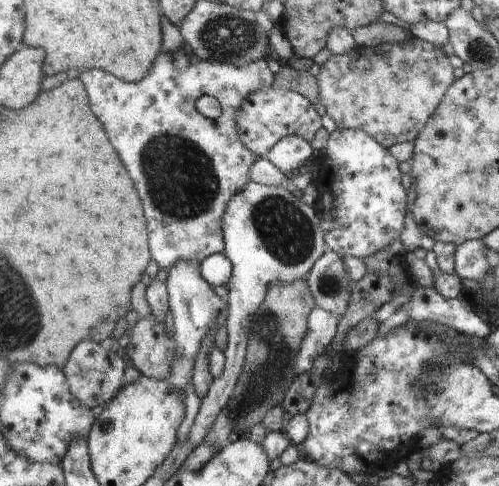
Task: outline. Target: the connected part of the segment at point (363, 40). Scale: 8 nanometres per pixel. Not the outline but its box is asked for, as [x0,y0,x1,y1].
[353,20,411,47]

